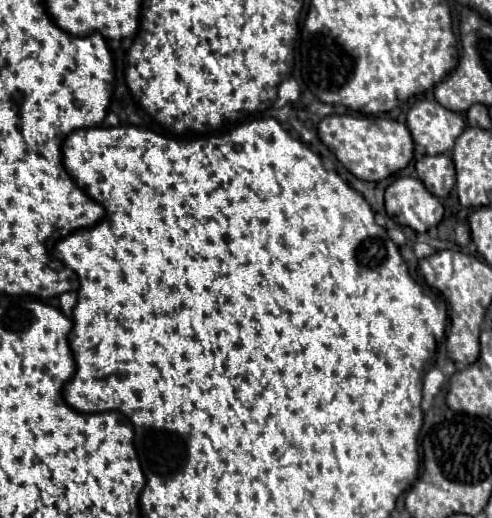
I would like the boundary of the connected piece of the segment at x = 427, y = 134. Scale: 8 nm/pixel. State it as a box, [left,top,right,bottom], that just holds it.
[407,99,465,155]

